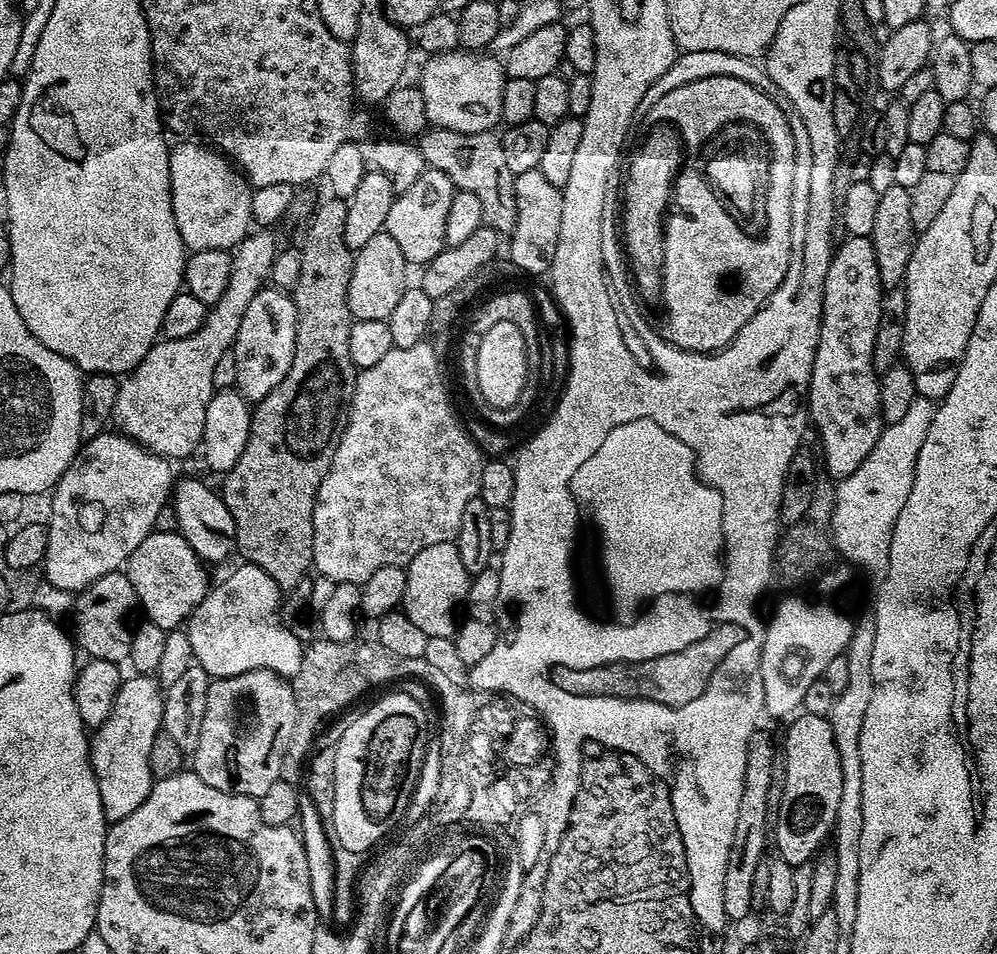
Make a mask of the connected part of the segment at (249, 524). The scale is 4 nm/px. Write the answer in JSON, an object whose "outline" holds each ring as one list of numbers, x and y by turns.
{"outline":[[327,198,321,202,311,213,307,221,308,233,305,234,305,244,302,244,300,253,302,254,302,274,298,274,298,282,294,289,294,299,296,301,296,345,294,346,294,362,290,362,290,370,266,398,262,398,255,407,252,408,252,421,250,422,250,434,246,438,246,450,242,450,242,458,234,462,232,469,223,477,224,488,222,495,224,505,230,510,234,518,236,527,236,538,238,541,239,555,244,555,243,559,247,563,258,566,274,578,274,582,282,590,294,590,298,582,302,582,313,571,314,565,312,555,314,554,314,506,316,505,316,495,322,486,322,478,330,470,330,462,334,462,334,450,338,450,338,442,344,433,344,426,348,423,348,410,352,402,352,392,356,389,356,378,358,369,356,363,350,358,350,330,353,326,353,318,350,314,348,305,348,287,350,286,350,274,352,273,352,261,354,259,353,249,346,246,346,210,348,202,339,198]]}

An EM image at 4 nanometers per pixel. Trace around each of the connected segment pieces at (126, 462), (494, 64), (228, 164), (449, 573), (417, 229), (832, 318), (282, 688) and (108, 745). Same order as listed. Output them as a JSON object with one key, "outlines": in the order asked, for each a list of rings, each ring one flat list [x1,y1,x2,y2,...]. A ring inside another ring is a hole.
{"outlines":[[[105,430,87,441,51,493,52,517,46,520,48,541,42,565,42,572,48,575,45,576,47,583,79,594,98,582,102,574,121,571,130,554,138,550,142,538,149,536,157,527,156,519,169,503,174,487,171,467,173,465,165,457,156,455,133,437,116,430]],[[455,50,429,55,418,87,426,102,429,125,459,132,491,132,501,123,506,73,495,55,480,50]],[[185,139,168,153,174,222,178,222,178,234,182,234,182,242,189,253,235,249,253,227,250,214,253,187,227,156,207,143,195,144,192,140,195,139]],[[438,542,438,546,426,546,426,550,418,550,418,554,414,554,412,561,406,565,406,594,402,611,428,637,455,637,458,627,456,607,459,604,461,607,468,599,469,579,470,574,466,566,462,566,455,543]],[[425,167,422,178,410,186,410,190,399,193,396,201,386,214,384,231,398,242,404,259,412,266,429,264,446,247,446,214,450,214,450,202,454,191,454,181,445,172,437,168]],[[848,236,845,241,845,244,841,248,839,245,835,249,832,261,830,262,830,270,824,279,824,313,822,314,822,326,820,327,818,346,812,359,812,373,810,374,810,386,808,387,808,398,806,401,811,427,813,429,816,427,816,432,820,435,820,444,824,447,824,456,822,452,823,471,825,473,828,471,833,476,833,481,836,482,845,480,850,474,854,474,854,470,858,470,858,466,862,466,862,462,866,462,866,454,870,454,870,450,874,450,874,442,878,442,880,431,885,426,884,419,882,418,882,410,880,409,880,399,878,398,880,378,874,366,874,334,878,334,878,322,882,316,882,302,884,301,886,289,880,281,878,258,874,258,874,246,872,245,871,239,867,236]],[[250,670,237,676,213,679,206,694,206,718,202,718,202,735,198,737,198,746,190,756,191,771,196,772,198,778,206,782,206,786,214,786,214,790,259,798,280,779,280,772,286,767,284,755,292,744,292,731,295,728,298,728,296,696,285,677,270,670]],[[132,674,121,683,118,698,114,698,114,706,110,710,110,718,102,722,102,726,95,729,90,736,90,759,92,769,98,782,98,794,102,794,102,810,109,822,126,818,126,814,138,810,142,802,150,794,154,777,150,770,150,746,154,746,154,738,162,731,162,706,164,692,159,680,152,674]]]}

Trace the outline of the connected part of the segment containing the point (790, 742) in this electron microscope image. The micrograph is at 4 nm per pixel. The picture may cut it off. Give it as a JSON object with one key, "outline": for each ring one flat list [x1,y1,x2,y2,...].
{"outline":[[800,714,792,722,784,736,784,748,782,744,784,789,776,812,774,808,774,844,776,840,779,859,795,866,809,863,824,840,826,844,831,837,838,798,842,798,842,762,838,762,838,746,834,746,829,717]]}

